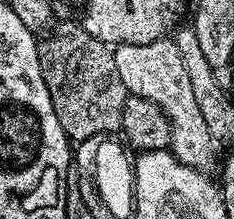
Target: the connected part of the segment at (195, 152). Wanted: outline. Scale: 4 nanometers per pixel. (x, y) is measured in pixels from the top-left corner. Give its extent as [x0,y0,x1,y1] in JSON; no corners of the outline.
[114,38,216,173]

